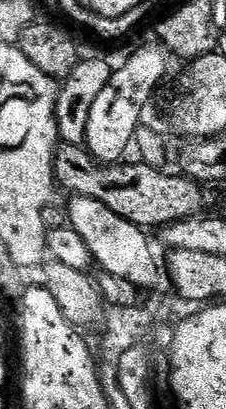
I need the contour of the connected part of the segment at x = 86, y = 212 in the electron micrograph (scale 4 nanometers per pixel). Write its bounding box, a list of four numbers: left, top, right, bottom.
[67,196,163,291]

